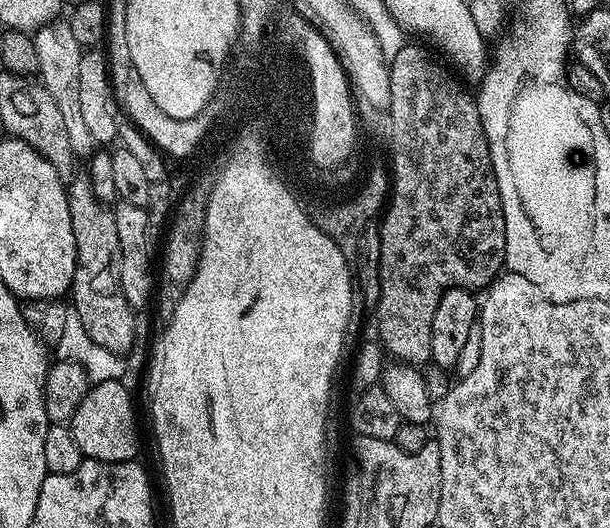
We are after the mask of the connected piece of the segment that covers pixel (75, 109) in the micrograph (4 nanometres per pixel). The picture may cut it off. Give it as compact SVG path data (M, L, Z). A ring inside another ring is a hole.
M65 19L47 22L46 25L35 30L32 38L35 43L39 80L43 83L47 95L51 95L51 99L55 99L55 104L59 106L59 111L63 115L63 124L67 126L67 140L71 143L71 151L78 158L88 158L94 152L95 146L79 108L79 59L83 47L79 39L75 39L68 20Z

